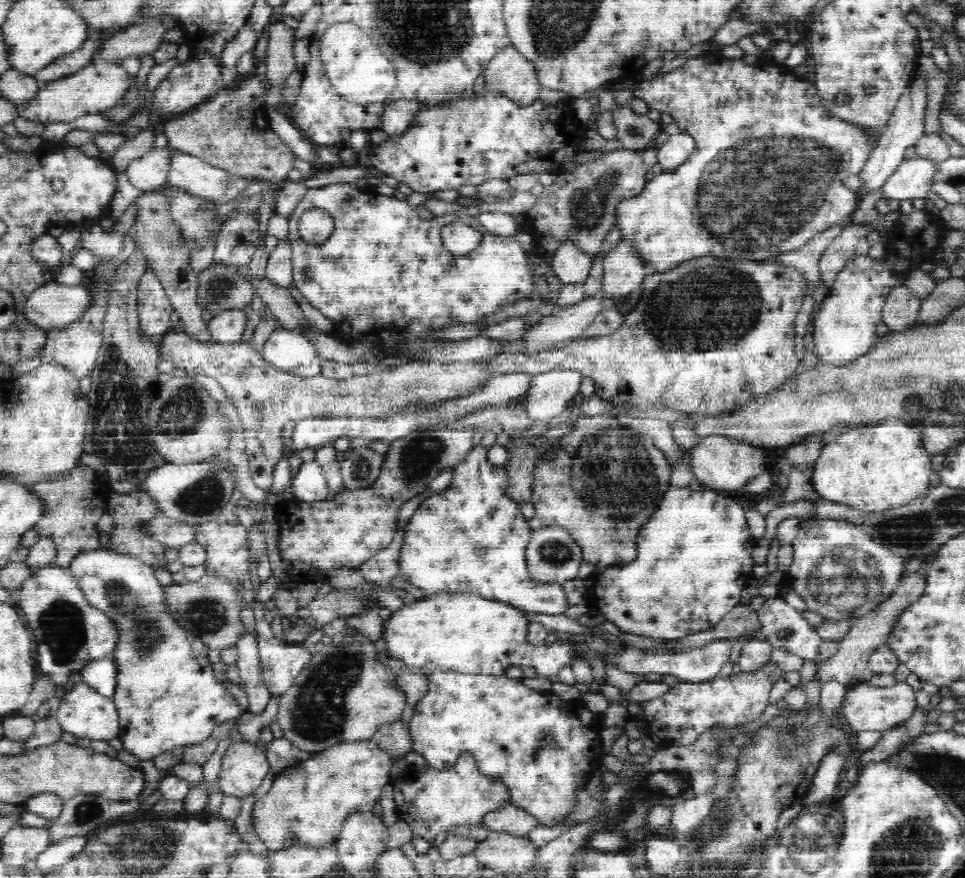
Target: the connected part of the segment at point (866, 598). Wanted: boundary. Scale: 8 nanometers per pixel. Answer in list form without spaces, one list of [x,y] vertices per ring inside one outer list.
[[[813,518],[801,521],[800,528],[794,537],[793,564],[787,571],[785,583],[788,588],[801,596],[810,611],[820,613],[825,619],[842,620],[855,619],[874,610],[899,582],[901,575],[906,571],[906,561],[902,556],[894,554],[884,543],[872,540],[862,526],[850,524],[848,521],[832,518]]]

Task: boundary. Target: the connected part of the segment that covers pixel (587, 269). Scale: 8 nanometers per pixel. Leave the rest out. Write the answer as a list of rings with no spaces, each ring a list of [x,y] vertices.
[[[562,245],[554,253],[551,262],[554,277],[563,284],[583,285],[590,276],[594,257],[576,249],[574,245]]]

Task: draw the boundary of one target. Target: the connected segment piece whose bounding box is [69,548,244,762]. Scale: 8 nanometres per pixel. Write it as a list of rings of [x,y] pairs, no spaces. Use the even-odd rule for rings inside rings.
[[[100,548],[79,554],[69,570],[88,604],[102,611],[116,629],[116,646],[110,654],[116,667],[112,701],[119,715],[117,738],[126,752],[136,756],[140,762],[148,762],[161,754],[200,744],[208,740],[218,726],[236,722],[243,716],[243,707],[234,699],[232,691],[214,676],[208,655],[211,648],[178,622],[173,610],[169,609],[166,588],[158,582],[150,565],[131,554]]]

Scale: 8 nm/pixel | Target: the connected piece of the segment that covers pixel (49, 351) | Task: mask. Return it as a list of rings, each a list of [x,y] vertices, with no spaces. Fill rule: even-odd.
[[[92,305],[77,323],[63,329],[48,330],[48,336],[42,347],[40,359],[42,363],[62,365],[74,372],[79,378],[84,378],[91,374],[91,370],[96,366],[99,350],[103,343],[103,320],[105,308]]]

